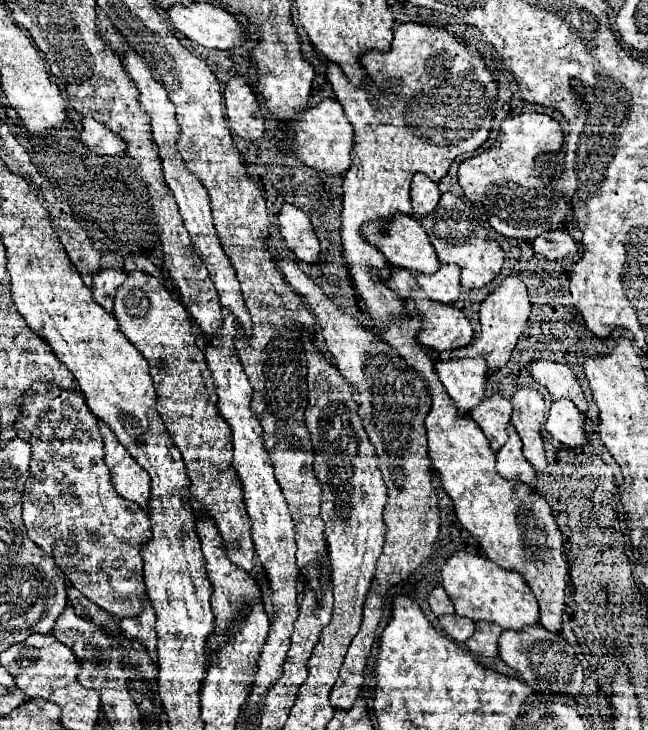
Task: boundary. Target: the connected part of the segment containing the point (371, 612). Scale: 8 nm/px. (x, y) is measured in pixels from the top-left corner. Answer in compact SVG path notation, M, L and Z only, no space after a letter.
M384 601L364 603L364 617L362 617L360 631L352 639L350 649L344 657L344 665L340 669L338 681L334 683L330 691L330 705L334 709L350 709L362 689L368 655L372 651L376 629L382 619L382 607L384 607Z

